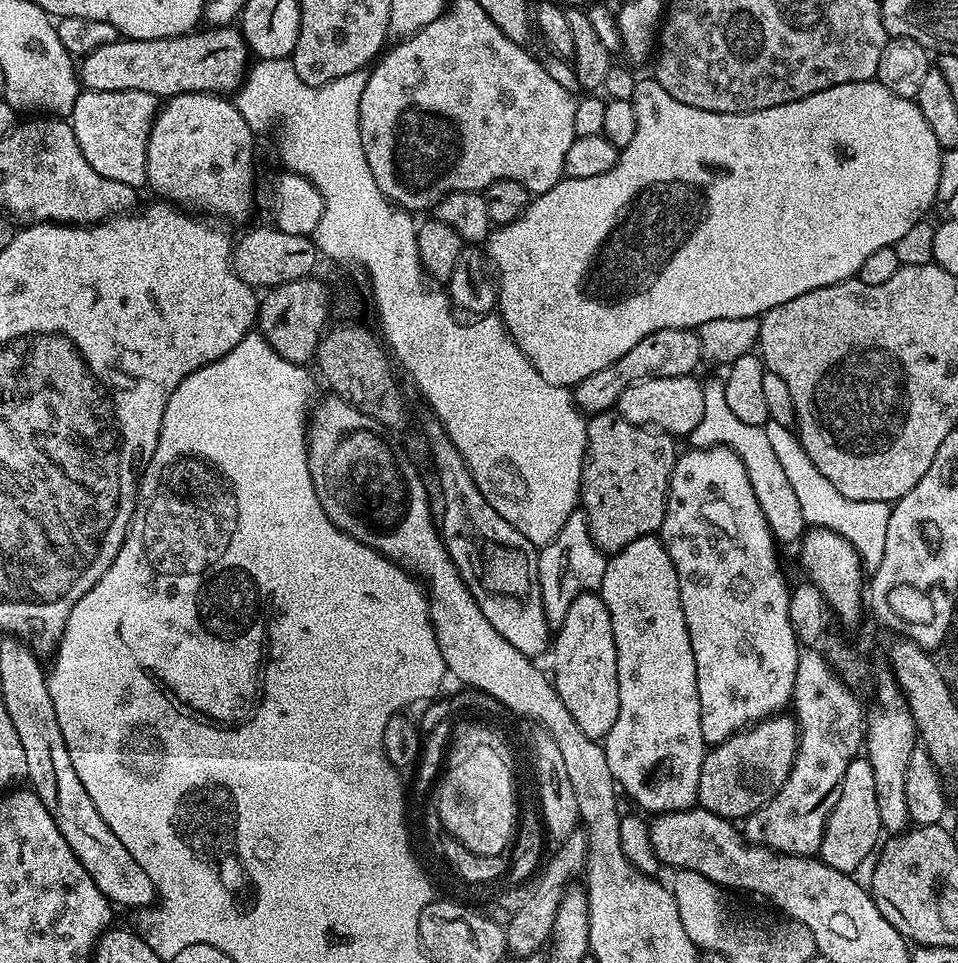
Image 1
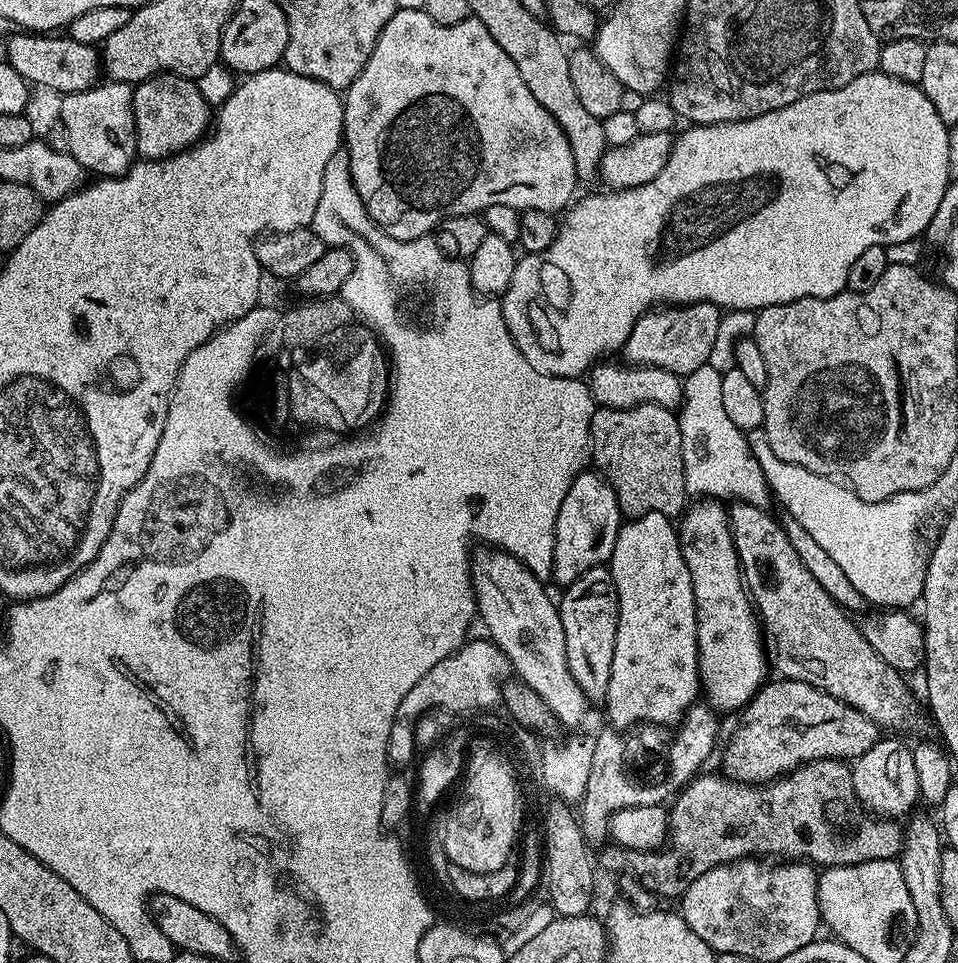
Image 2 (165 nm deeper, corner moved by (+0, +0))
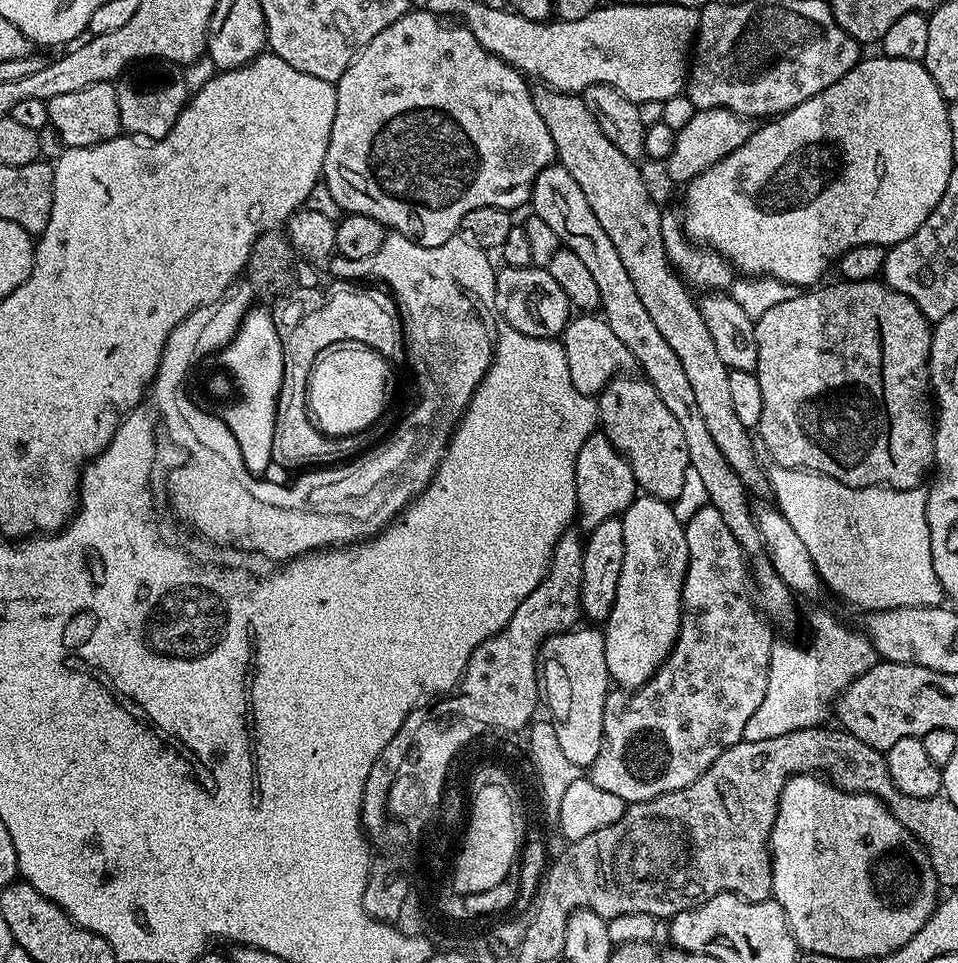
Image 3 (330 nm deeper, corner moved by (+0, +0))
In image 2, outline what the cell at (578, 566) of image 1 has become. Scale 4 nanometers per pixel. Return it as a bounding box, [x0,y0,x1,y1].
[551,470,621,586]

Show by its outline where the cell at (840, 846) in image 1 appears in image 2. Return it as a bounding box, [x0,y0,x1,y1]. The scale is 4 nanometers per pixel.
[851,738,920,818]

